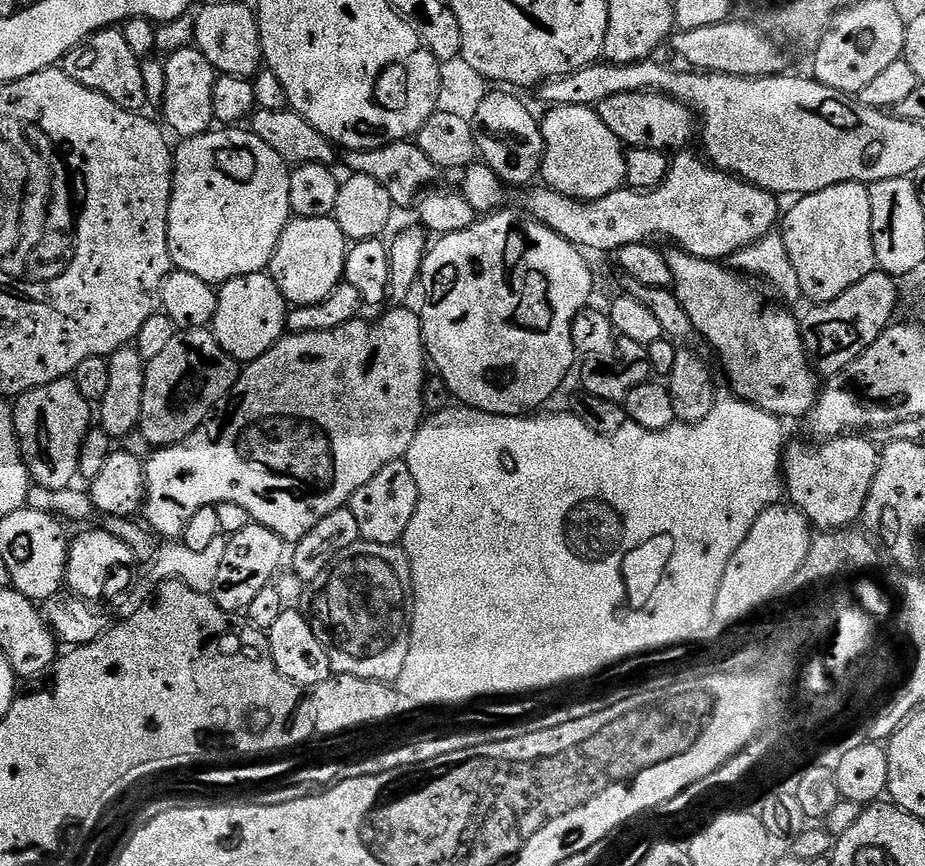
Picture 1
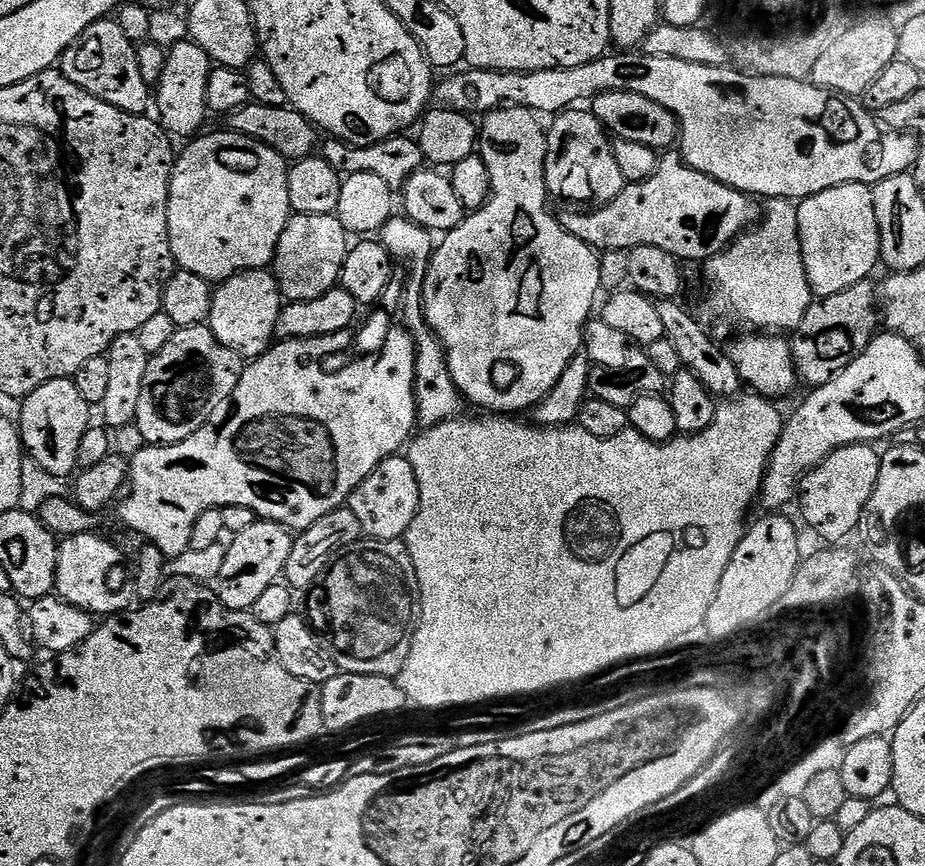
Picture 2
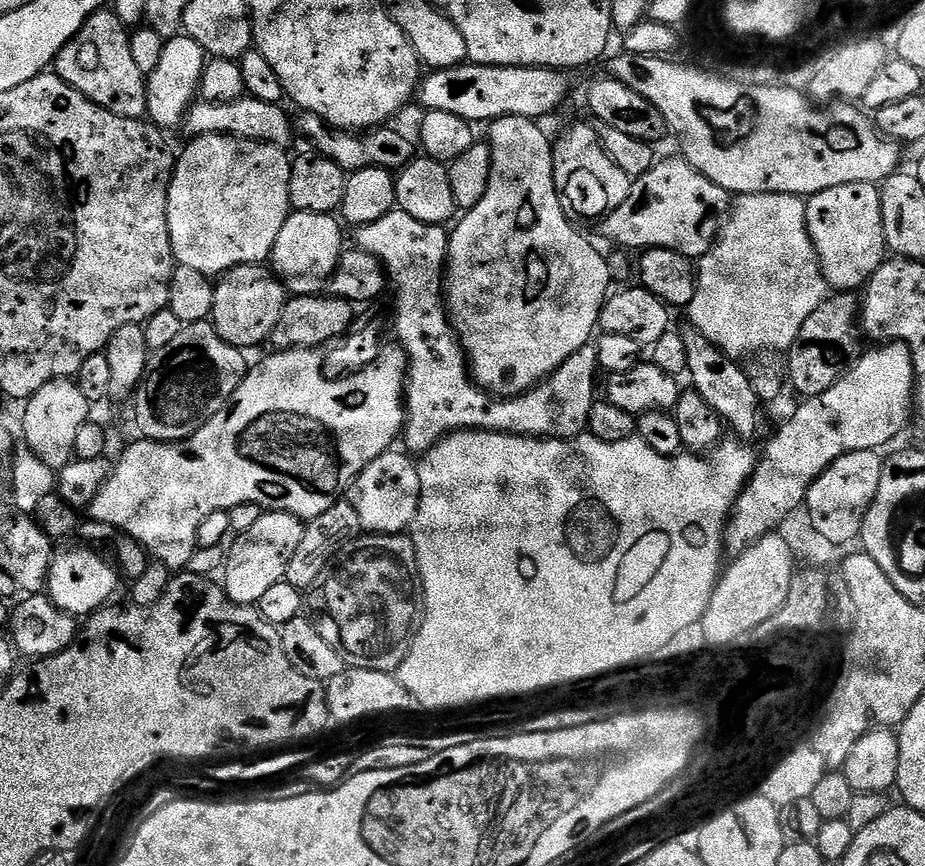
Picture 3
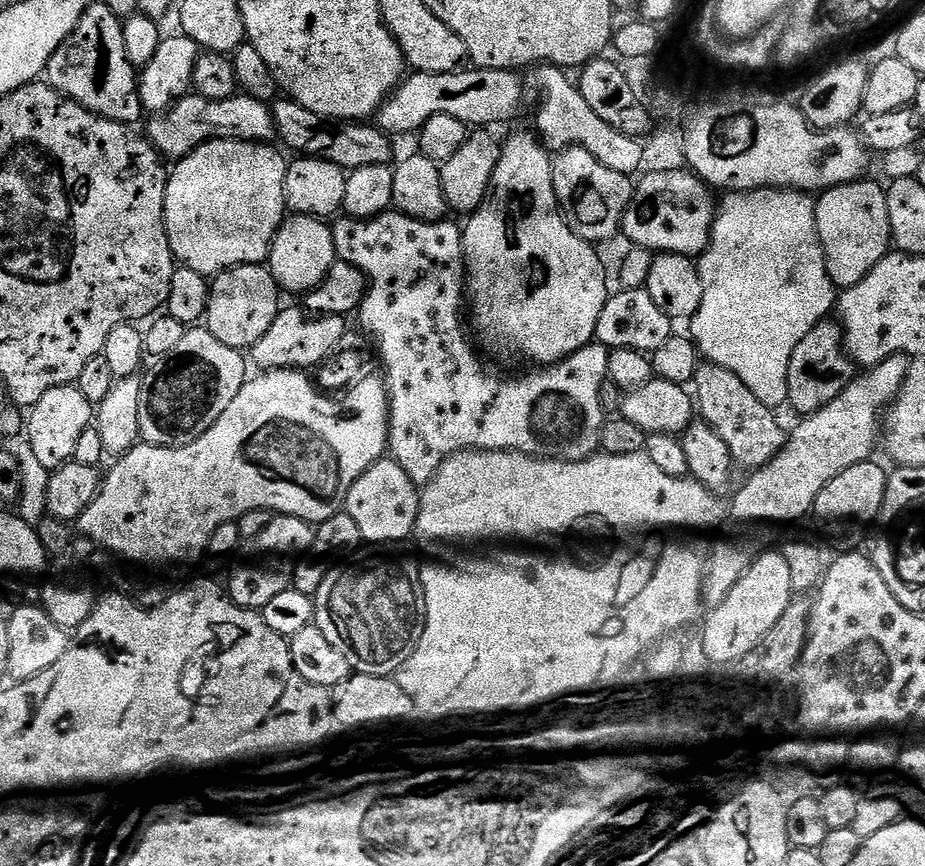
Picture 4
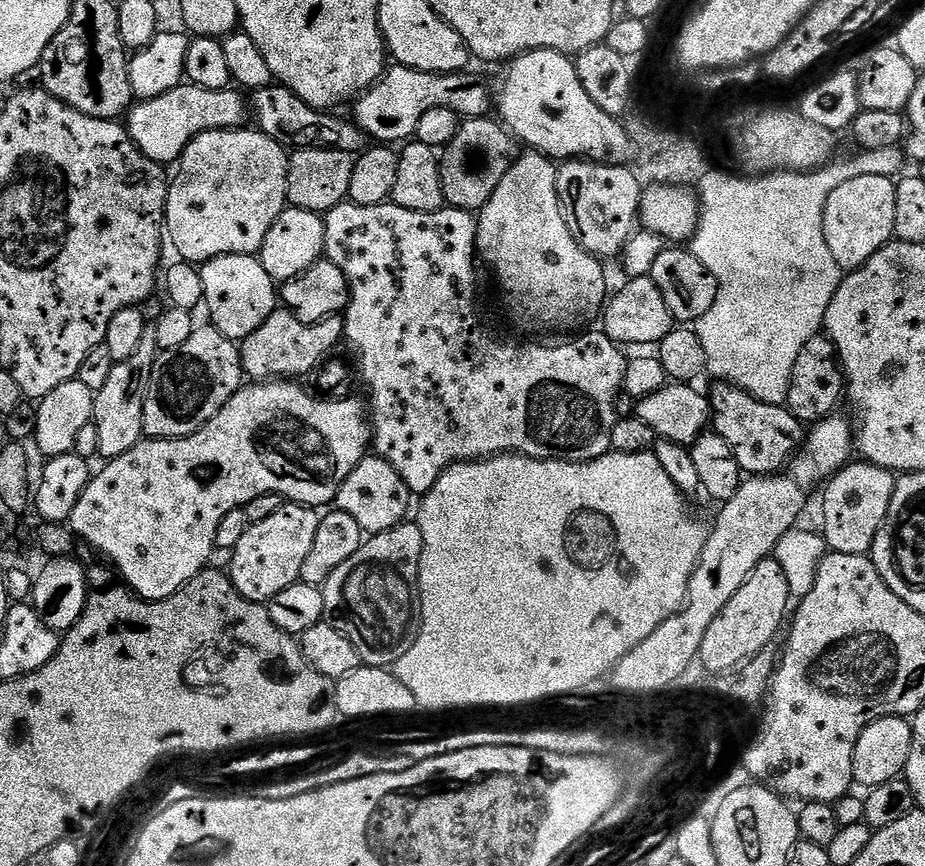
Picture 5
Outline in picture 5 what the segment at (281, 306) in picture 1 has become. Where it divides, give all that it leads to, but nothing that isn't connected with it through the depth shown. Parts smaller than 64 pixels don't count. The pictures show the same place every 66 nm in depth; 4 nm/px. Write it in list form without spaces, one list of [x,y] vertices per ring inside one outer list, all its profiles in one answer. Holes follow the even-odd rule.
[[[226,254],[199,265],[204,287],[203,307],[208,308],[211,327],[223,336],[243,342],[278,308],[278,284],[266,274],[266,266],[256,256]]]

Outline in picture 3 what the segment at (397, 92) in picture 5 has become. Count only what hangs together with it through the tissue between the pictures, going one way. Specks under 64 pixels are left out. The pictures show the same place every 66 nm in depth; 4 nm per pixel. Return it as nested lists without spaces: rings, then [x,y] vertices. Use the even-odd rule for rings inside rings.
[[[465,62],[453,68],[437,68],[423,77],[418,89],[427,111],[446,110],[469,122],[491,122],[507,116],[521,116],[539,121],[540,116],[556,112],[568,96],[568,80],[555,68],[523,68],[522,66],[482,66]]]

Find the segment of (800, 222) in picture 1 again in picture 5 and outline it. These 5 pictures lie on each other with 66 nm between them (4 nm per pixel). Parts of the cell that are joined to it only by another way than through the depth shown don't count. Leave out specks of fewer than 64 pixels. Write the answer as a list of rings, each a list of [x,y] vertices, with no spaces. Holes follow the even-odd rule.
[[[866,174],[842,182],[838,190],[830,194],[824,211],[826,246],[834,254],[841,270],[861,268],[882,246],[892,243],[896,235],[894,226],[894,198],[896,185],[892,176]]]

